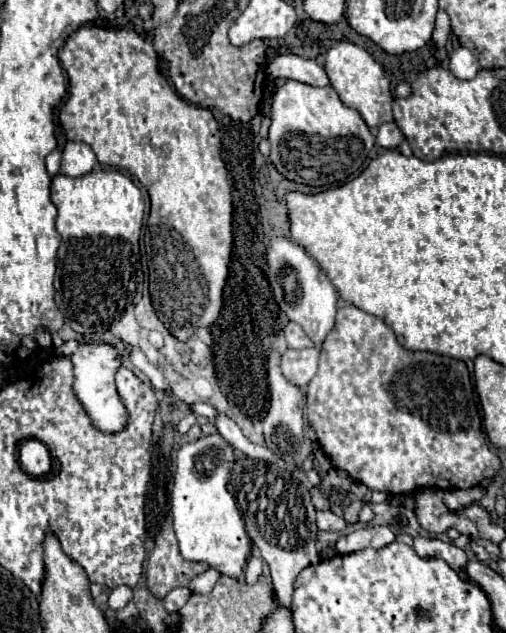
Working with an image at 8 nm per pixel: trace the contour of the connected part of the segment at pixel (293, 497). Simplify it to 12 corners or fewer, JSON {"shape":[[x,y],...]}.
{"shape":[[236,459],[230,483],[276,601],[320,561],[310,493],[290,471]]}

